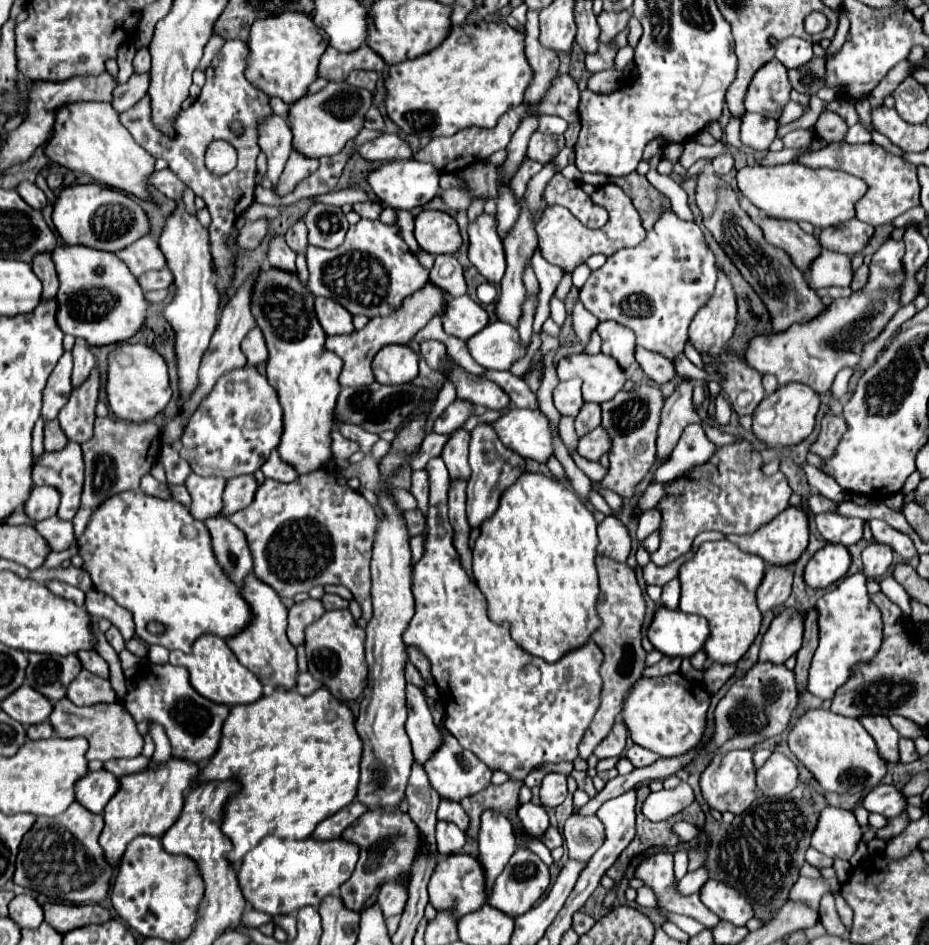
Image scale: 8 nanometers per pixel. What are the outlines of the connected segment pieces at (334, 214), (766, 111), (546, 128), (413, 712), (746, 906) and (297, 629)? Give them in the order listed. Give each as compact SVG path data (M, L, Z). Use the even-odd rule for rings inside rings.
M312 204L312 208L304 216L308 228L308 242L320 248L336 248L342 244L348 220L338 206L328 204Z
M778 60L764 64L752 78L750 88L746 90L744 108L746 112L756 112L762 116L778 118L782 108L790 102L790 80L786 66Z
M540 116L538 132L542 134L564 134L568 128L568 122L558 116Z
M410 682L406 684L406 704L408 704L406 734L412 742L414 760L418 764L424 764L430 758L430 754L442 744L442 736L436 730L424 692Z
M708 880L700 890L700 900L708 910L718 914L720 920L732 922L734 926L746 926L746 922L754 918L754 908L750 908L750 902L724 882Z
M304 600L300 604L294 604L288 610L288 638L294 646L300 646L304 642L304 630L308 624L312 624L314 620L318 620L324 614L324 606L320 604L320 600Z

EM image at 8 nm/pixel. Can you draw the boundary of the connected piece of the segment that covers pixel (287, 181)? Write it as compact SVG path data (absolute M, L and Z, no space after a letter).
M298 152L290 154L290 160L286 162L286 168L278 180L278 184L272 188L278 196L286 196L288 192L292 192L296 188L296 184L304 178L308 178L312 172L316 172L318 168L318 160L312 158L304 158Z

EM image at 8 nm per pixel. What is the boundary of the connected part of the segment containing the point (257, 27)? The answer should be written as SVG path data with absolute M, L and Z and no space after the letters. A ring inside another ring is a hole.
M282 12L282 16L258 20L258 22L252 24L248 48L250 48L250 60L248 60L246 78L252 84L256 84L262 92L266 92L268 96L278 96L286 104L292 104L298 98L302 98L308 92L308 86L318 78L318 62L320 62L320 56L324 54L324 50L328 46L324 46L324 34L314 24L312 14L304 14L304 12Z

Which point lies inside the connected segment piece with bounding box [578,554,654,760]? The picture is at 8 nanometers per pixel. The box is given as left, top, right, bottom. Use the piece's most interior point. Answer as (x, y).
(621, 608)

